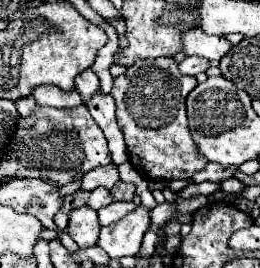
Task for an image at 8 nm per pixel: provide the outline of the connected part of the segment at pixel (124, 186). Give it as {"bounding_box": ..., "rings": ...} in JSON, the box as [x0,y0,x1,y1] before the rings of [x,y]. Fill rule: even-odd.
{"bounding_box":[111,181,135,201],"rings":[[[119,181],[111,189],[111,195],[113,195],[113,201],[133,201],[133,197],[135,197],[135,183]]]}

